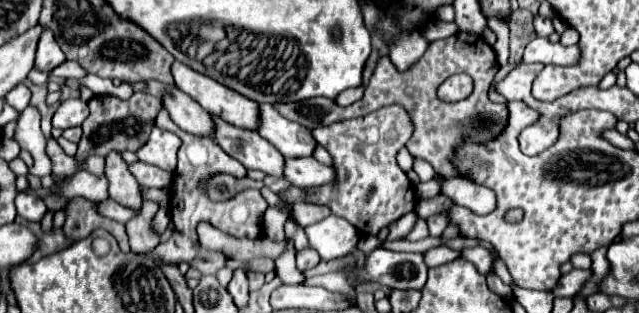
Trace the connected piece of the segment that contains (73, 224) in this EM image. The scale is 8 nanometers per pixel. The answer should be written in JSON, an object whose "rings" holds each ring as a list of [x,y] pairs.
{"rings":[[[73,197],[73,199],[69,199],[69,203],[63,209],[65,211],[63,233],[67,235],[67,239],[71,243],[75,243],[75,241],[87,237],[95,229],[105,229],[105,231],[109,231],[117,239],[117,243],[119,243],[119,247],[123,251],[129,251],[125,225],[119,225],[117,221],[99,215],[97,207],[99,207],[97,201],[89,201],[85,197]]]}

